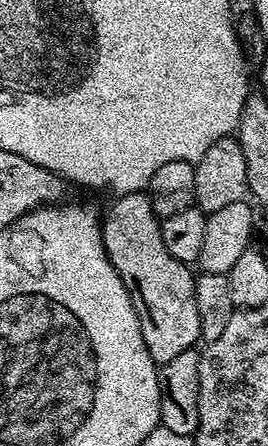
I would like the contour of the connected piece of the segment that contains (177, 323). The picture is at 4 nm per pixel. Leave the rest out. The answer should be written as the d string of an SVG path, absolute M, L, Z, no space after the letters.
M134 191L118 196L114 202L107 215L105 211L101 219L103 244L111 264L115 266L127 292L131 294L137 321L141 321L141 337L145 337L145 345L153 361L162 365L173 361L177 353L192 350L200 342L201 317L197 317L196 276L191 275L192 268L188 264L177 261L177 257L173 257L169 249L165 249L165 241L161 241L161 220L153 209L150 194Z

